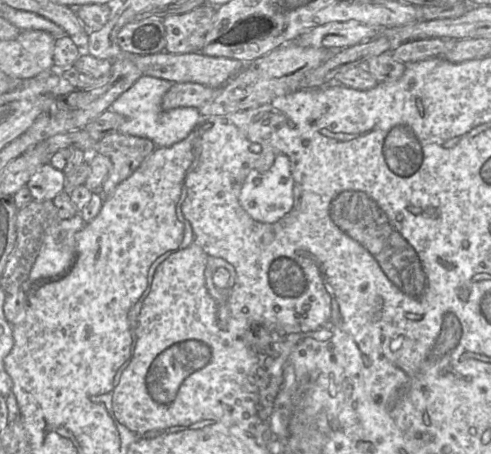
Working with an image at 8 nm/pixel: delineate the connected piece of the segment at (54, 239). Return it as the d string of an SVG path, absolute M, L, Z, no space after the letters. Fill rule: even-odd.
M79 214L59 220L44 238L29 277L20 286L22 290L26 292L38 278L59 278L70 270L76 258L75 234L85 224Z

